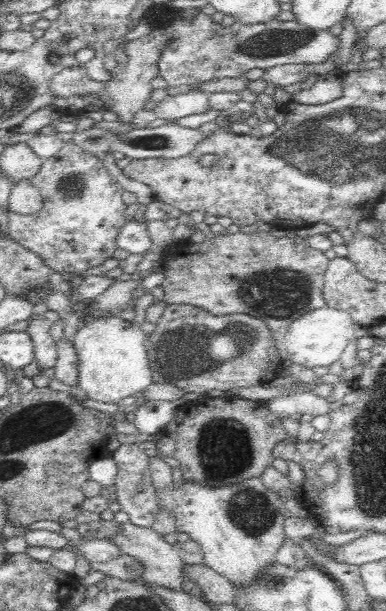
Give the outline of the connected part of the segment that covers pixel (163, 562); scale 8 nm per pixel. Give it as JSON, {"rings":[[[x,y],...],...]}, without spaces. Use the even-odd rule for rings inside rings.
{"rings":[[[130,520],[125,523],[119,523],[118,527],[119,532],[115,534],[113,542],[123,553],[135,558],[135,561],[140,563],[144,582],[148,582],[153,586],[164,586],[173,590],[181,590],[184,563],[179,547],[169,545],[152,527],[135,526]]]}

